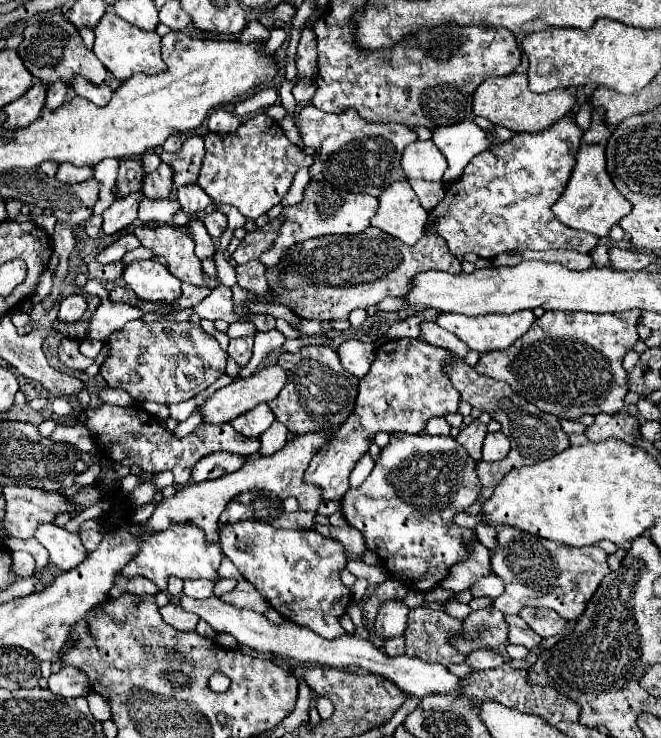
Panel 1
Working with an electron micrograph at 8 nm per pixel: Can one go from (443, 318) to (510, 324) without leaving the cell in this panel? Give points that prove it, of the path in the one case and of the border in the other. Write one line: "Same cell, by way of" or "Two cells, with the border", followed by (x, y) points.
Same cell, by way of (464, 324), (485, 332), (502, 328)

